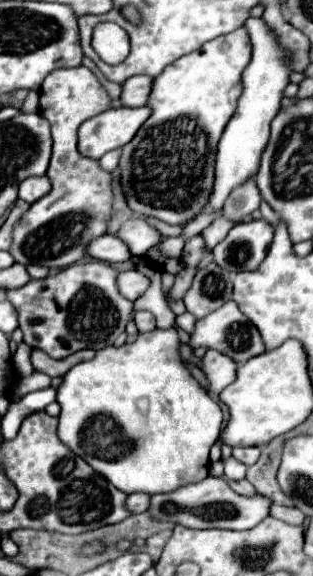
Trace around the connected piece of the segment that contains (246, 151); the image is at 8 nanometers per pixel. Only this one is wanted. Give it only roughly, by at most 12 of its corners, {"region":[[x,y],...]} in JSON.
{"region":[[261,19],[203,213],[253,179],[291,69]]}

